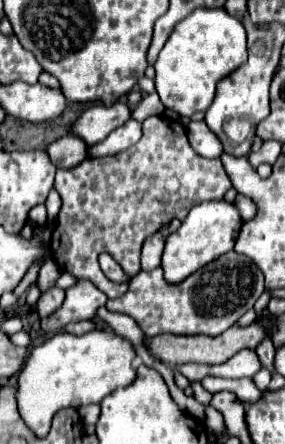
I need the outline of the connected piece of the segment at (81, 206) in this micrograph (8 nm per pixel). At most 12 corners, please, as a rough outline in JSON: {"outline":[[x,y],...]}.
{"outline":[[180,121],[58,169],[52,257],[108,299],[164,223],[232,187]]}

